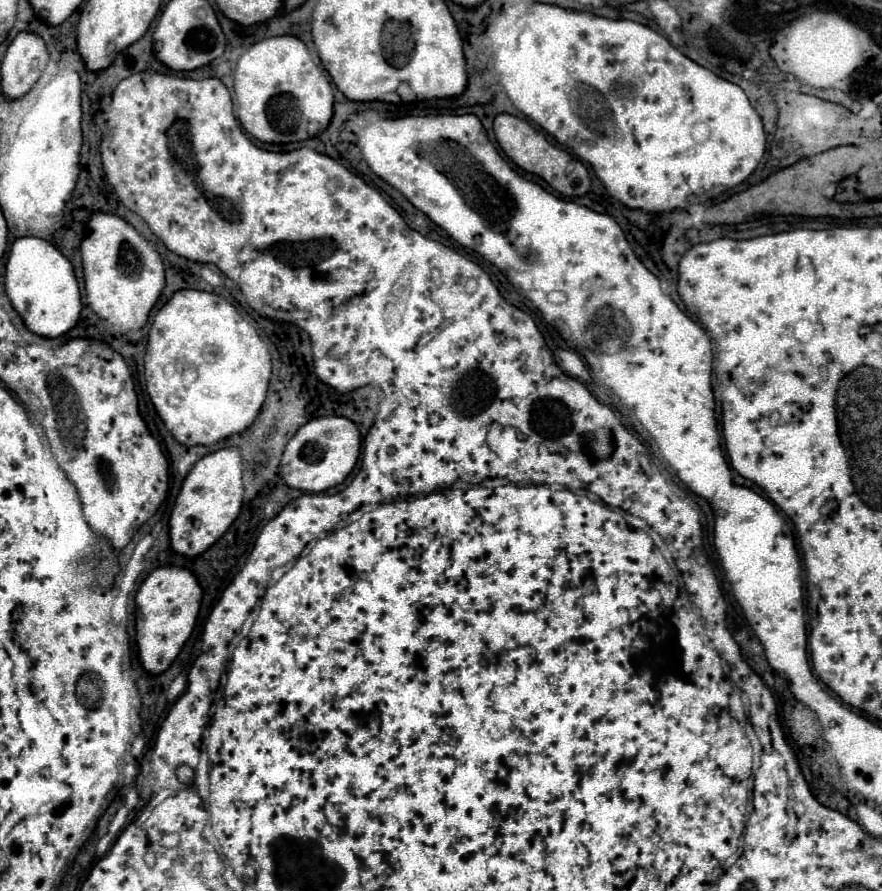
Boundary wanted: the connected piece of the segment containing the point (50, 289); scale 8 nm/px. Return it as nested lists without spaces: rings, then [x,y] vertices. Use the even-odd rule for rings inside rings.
[[[21,237],[11,245],[5,271],[5,291],[27,329],[41,337],[61,337],[73,329],[81,313],[81,293],[69,259],[39,237]]]

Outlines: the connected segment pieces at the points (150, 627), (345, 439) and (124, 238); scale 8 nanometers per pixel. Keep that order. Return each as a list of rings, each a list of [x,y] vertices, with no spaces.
[[[159,567],[143,581],[135,597],[137,601],[135,641],[137,641],[139,661],[149,673],[159,675],[167,671],[173,659],[179,655],[181,647],[185,645],[195,627],[201,595],[203,591],[195,575],[183,567]]]
[[[317,417],[305,423],[293,439],[287,443],[279,475],[283,481],[307,493],[321,493],[339,485],[358,463],[361,454],[362,437],[353,421],[347,417]]]
[[[93,213],[89,235],[81,243],[87,303],[107,323],[137,331],[147,323],[149,311],[165,287],[165,269],[159,253],[125,219],[109,217],[117,215]]]

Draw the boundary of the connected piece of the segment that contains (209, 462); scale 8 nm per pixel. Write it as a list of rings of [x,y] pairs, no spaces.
[[[235,449],[215,451],[195,463],[185,477],[169,519],[171,549],[185,557],[197,557],[207,551],[237,519],[243,499],[241,459]]]

